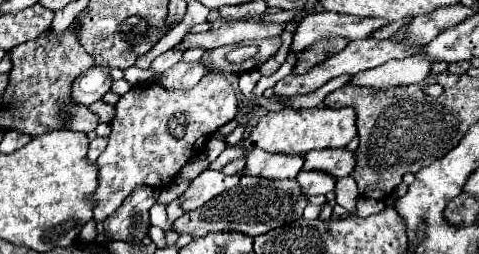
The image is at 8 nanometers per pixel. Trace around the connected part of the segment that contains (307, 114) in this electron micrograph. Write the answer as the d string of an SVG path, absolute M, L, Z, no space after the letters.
M317 107L317 109L281 109L281 111L269 111L249 133L249 137L243 141L243 157L227 163L221 171L225 175L242 175L246 166L247 151L251 147L261 147L275 153L295 153L305 155L311 149L325 149L325 147L345 147L353 137L357 135L355 129L355 109L343 107L343 109L329 109L329 107Z

